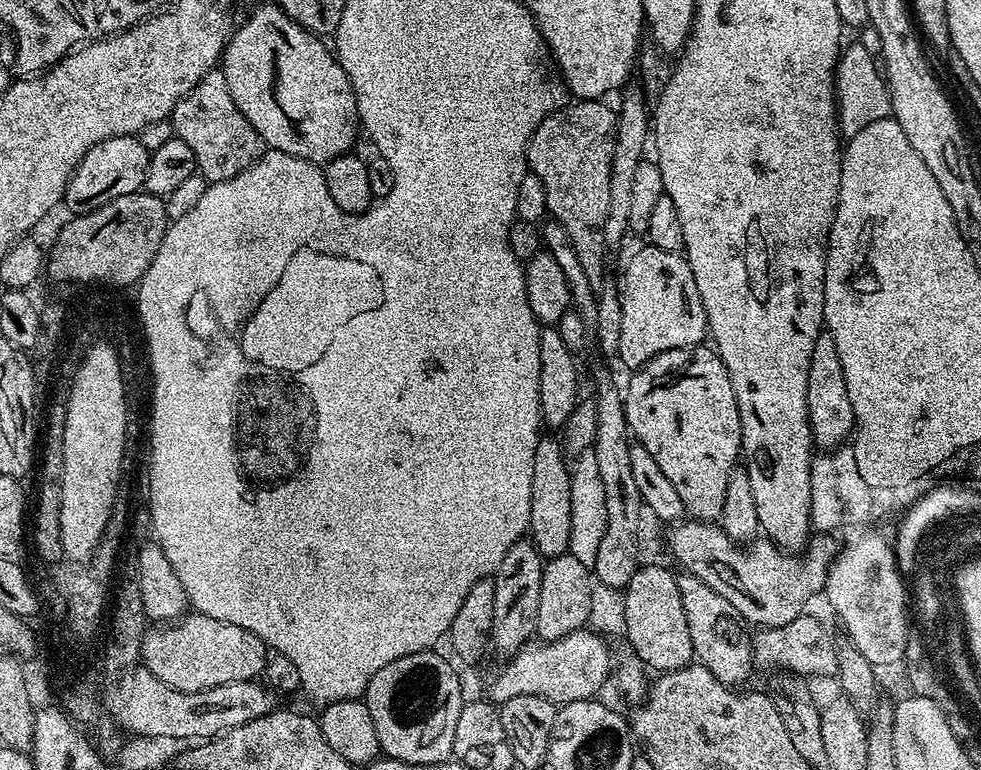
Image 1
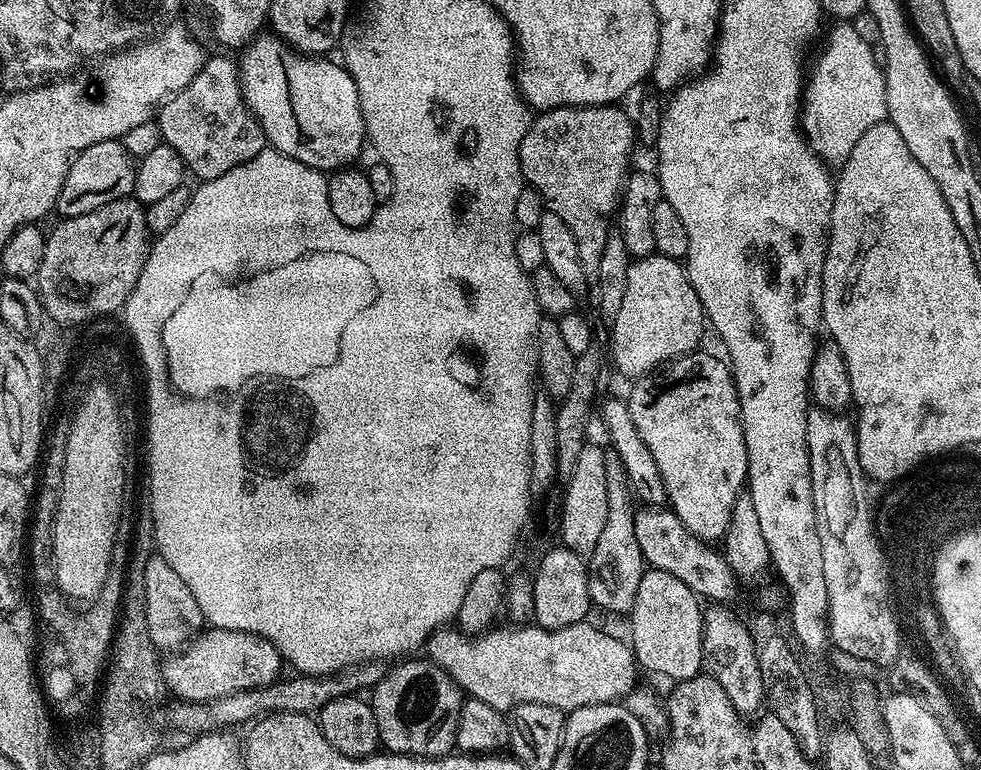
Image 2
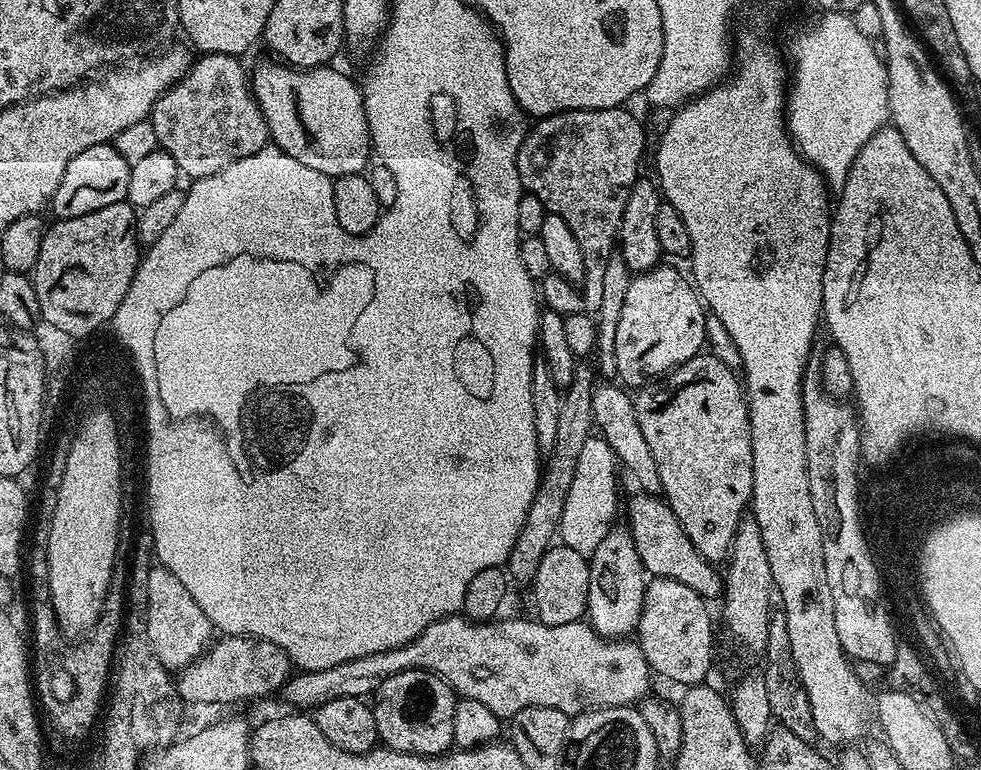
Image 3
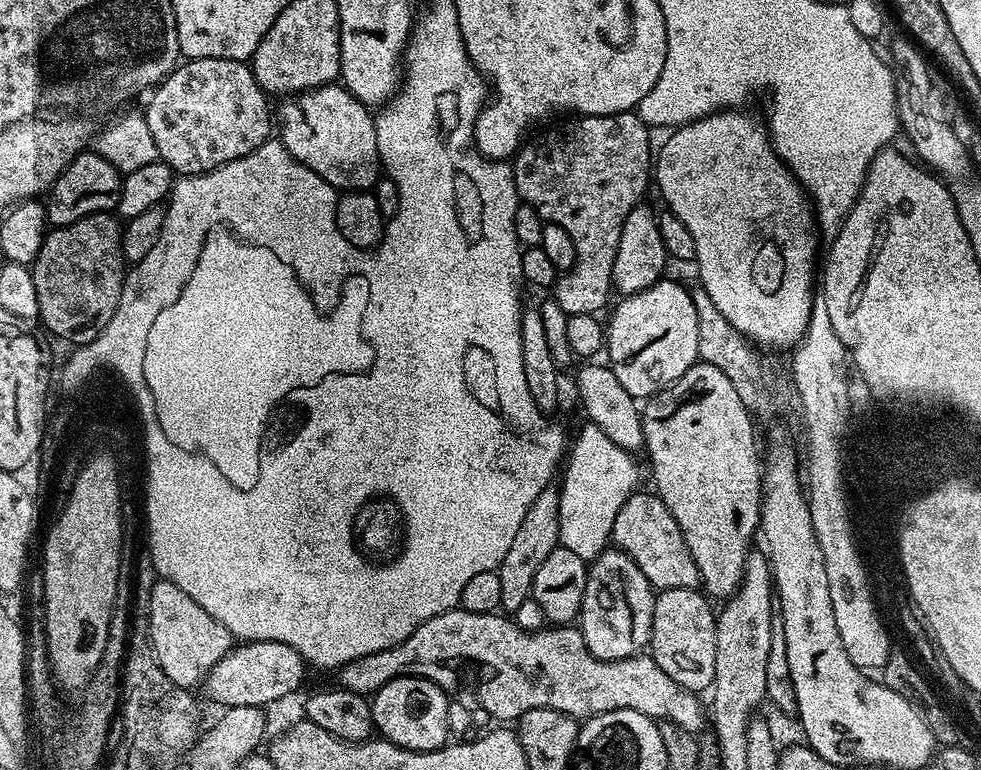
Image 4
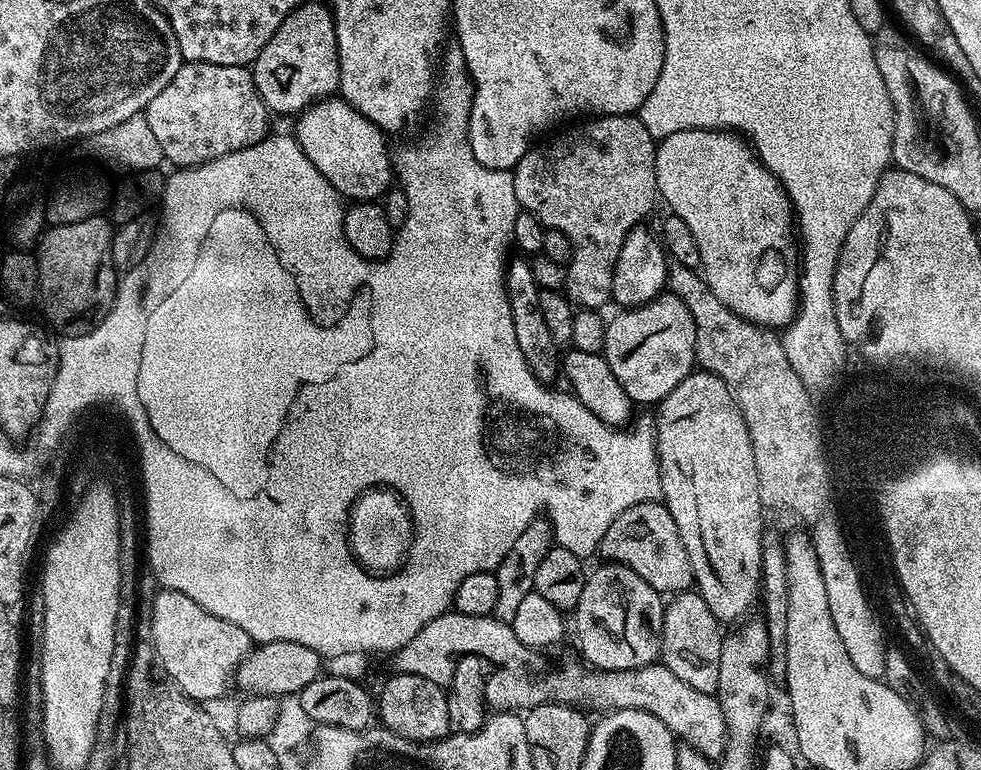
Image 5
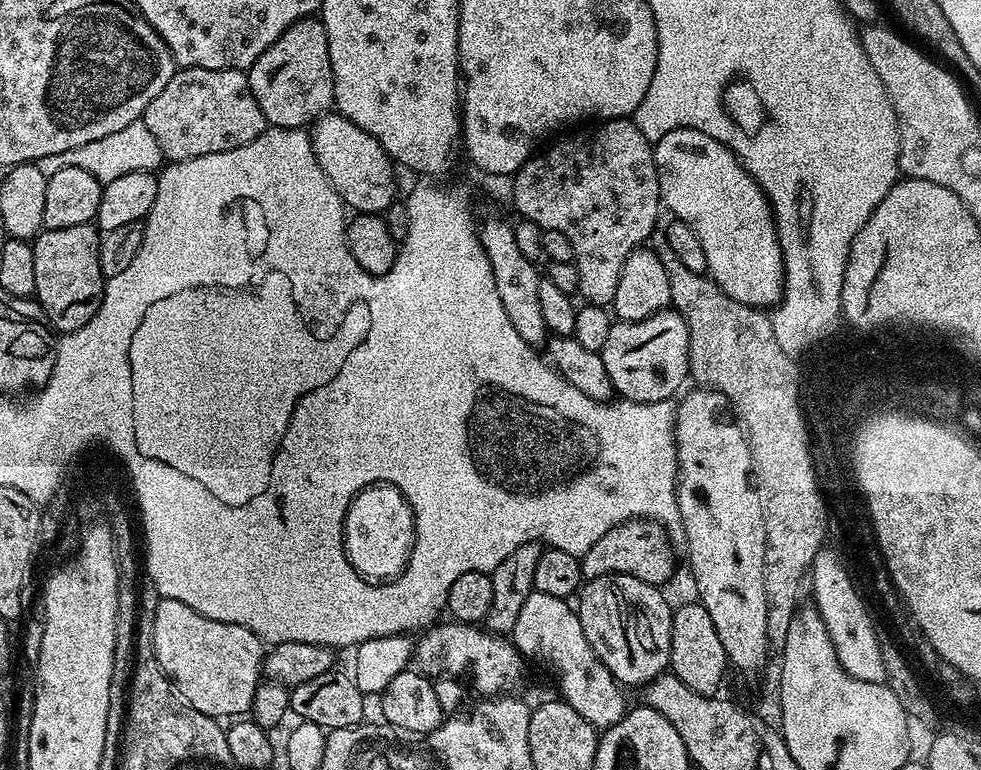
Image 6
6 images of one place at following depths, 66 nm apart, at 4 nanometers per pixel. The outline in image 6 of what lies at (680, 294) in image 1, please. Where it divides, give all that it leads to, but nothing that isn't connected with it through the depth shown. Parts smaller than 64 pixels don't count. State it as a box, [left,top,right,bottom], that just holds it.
[599,310,690,402]

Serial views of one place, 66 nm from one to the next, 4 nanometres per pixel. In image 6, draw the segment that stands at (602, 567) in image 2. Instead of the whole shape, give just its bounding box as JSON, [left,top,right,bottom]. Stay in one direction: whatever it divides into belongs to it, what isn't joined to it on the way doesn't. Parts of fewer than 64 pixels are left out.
[578,574,674,686]

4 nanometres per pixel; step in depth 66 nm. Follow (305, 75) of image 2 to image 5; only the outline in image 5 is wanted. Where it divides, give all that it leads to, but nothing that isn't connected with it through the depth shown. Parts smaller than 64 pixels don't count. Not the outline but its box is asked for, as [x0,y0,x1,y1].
[294,98,394,202]

